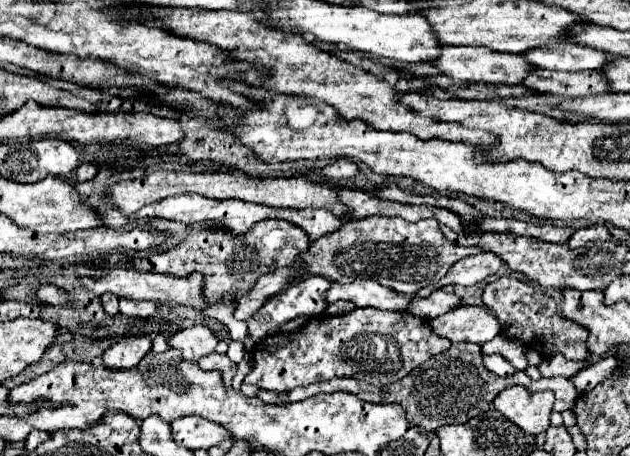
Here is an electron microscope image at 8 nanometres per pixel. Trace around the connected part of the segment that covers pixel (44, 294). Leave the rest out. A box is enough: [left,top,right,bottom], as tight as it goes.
[38,285,68,305]

